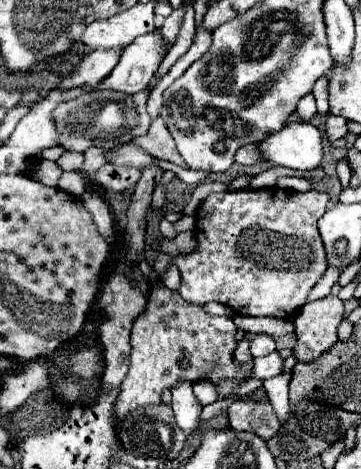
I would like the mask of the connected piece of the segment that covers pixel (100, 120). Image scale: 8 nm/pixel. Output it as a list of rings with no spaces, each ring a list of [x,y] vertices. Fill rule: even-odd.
[[[106,90],[106,92],[100,92],[100,94],[90,94],[88,98],[72,100],[72,102],[58,106],[56,112],[54,112],[56,126],[62,132],[58,144],[64,146],[66,150],[84,152],[90,146],[114,148],[116,144],[126,144],[132,138],[146,134],[148,126],[150,126],[150,116],[146,112],[146,98],[148,98],[146,90],[138,92],[134,96]],[[104,102],[110,102],[110,104],[104,104]],[[120,112],[122,112],[122,116],[120,116]]]

